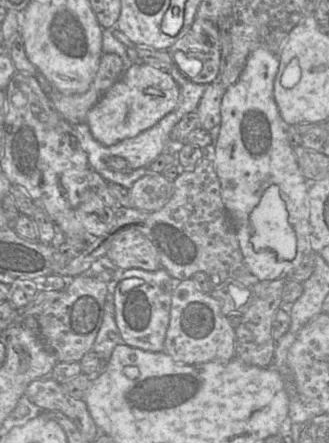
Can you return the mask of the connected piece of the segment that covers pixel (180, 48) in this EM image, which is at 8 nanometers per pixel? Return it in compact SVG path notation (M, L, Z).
M196 16L189 31L167 51L191 82L208 85L219 80L221 43L215 23Z

